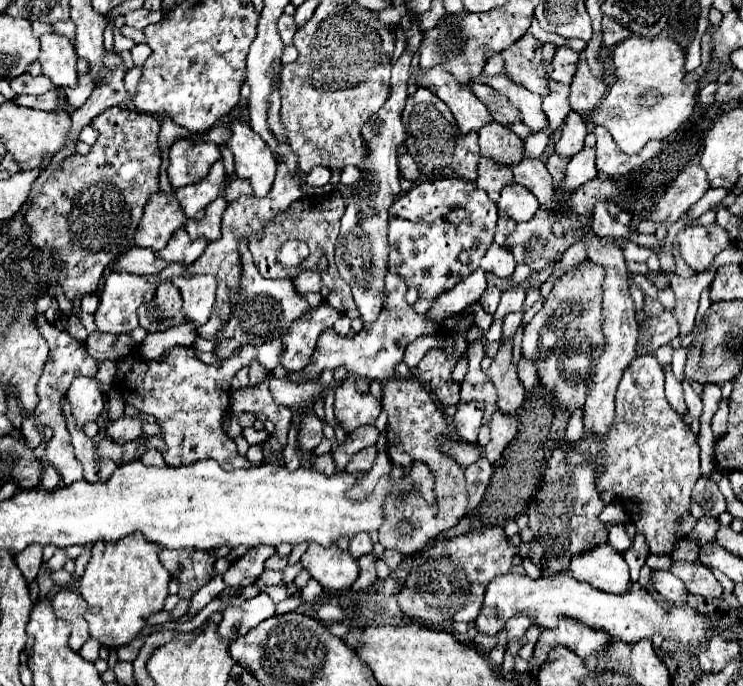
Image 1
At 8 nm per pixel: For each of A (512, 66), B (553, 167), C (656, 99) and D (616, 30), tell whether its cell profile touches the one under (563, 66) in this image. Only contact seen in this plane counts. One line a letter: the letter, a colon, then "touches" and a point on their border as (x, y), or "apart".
A: touches (548, 63)
B: apart
C: apart
D: apart

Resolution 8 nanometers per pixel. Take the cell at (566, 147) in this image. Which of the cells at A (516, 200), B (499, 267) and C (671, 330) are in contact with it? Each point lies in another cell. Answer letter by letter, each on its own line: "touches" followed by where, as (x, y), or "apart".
A: apart
B: apart
C: apart

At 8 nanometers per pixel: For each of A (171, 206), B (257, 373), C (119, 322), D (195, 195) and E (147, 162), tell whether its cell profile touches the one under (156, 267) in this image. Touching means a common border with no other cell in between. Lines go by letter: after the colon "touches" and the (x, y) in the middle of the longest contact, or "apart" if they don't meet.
A: touches (145, 247)
B: apart
C: touches (130, 272)
D: apart
E: touches (123, 253)

